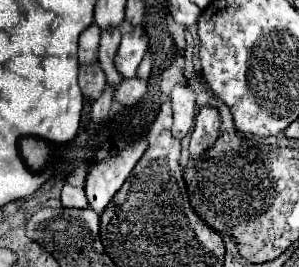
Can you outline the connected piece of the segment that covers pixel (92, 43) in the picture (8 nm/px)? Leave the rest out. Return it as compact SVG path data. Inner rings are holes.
M92 24L80 36L80 46L78 46L80 66L98 62L98 44L100 44L100 28Z

